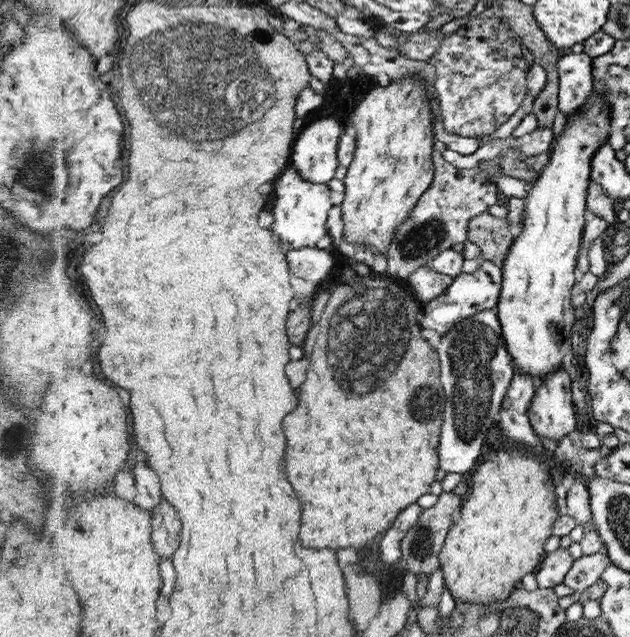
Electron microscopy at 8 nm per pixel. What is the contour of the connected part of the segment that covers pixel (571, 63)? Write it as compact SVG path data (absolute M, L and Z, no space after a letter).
M584 52L578 55L576 53L566 54L556 62L559 76L558 111L564 112L566 120L572 118L578 110L582 110L582 106L590 100L594 86L592 63L593 59L588 57Z

